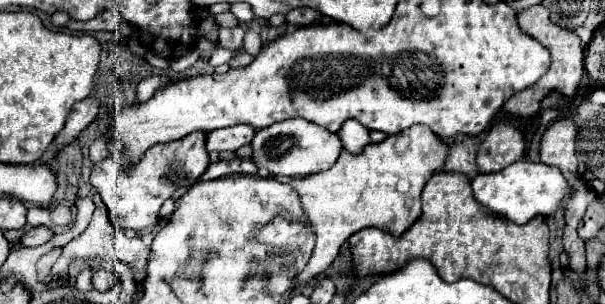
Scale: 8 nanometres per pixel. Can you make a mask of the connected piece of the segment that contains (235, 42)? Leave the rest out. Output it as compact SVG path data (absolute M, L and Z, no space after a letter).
M241 26L221 28L219 30L219 46L221 48L229 48L229 50L241 50L243 34L245 34L245 30Z

